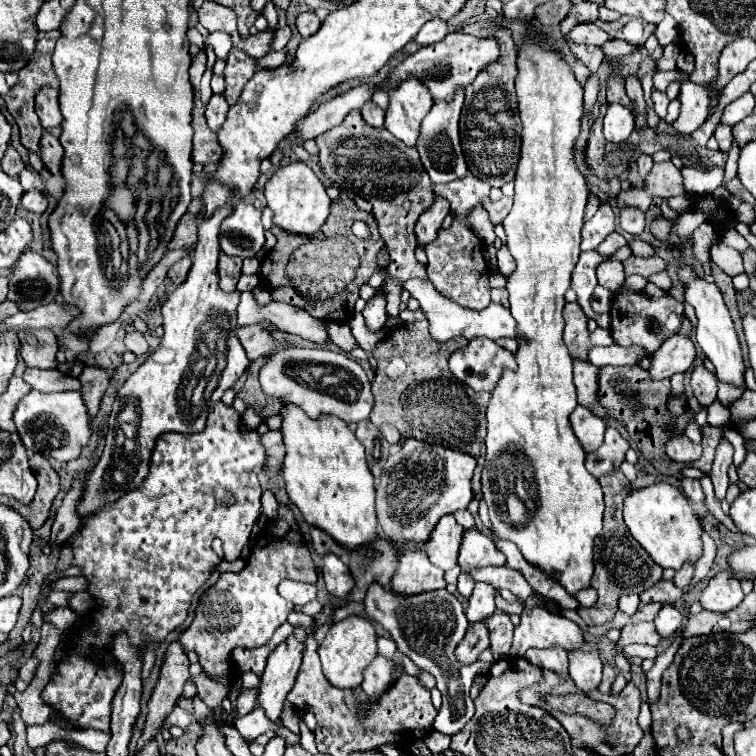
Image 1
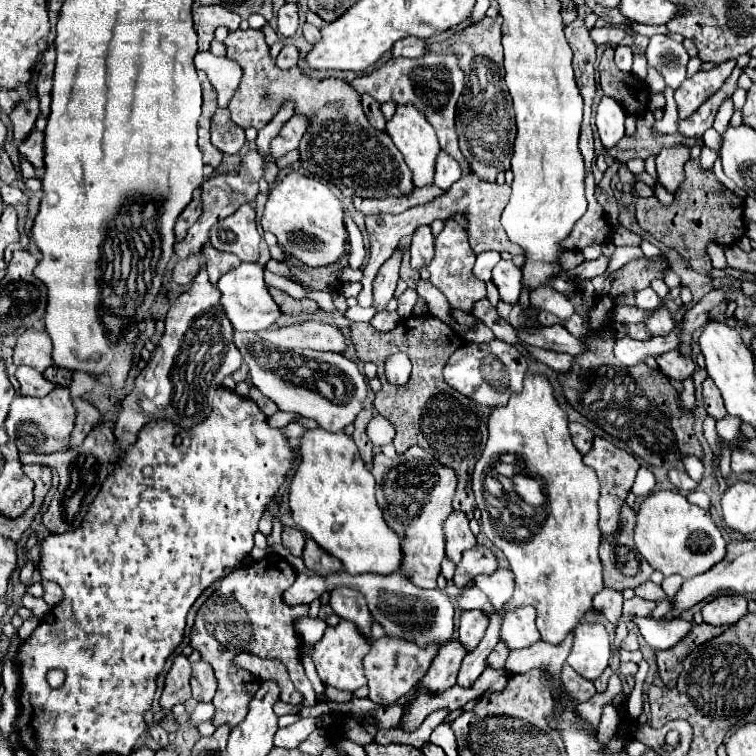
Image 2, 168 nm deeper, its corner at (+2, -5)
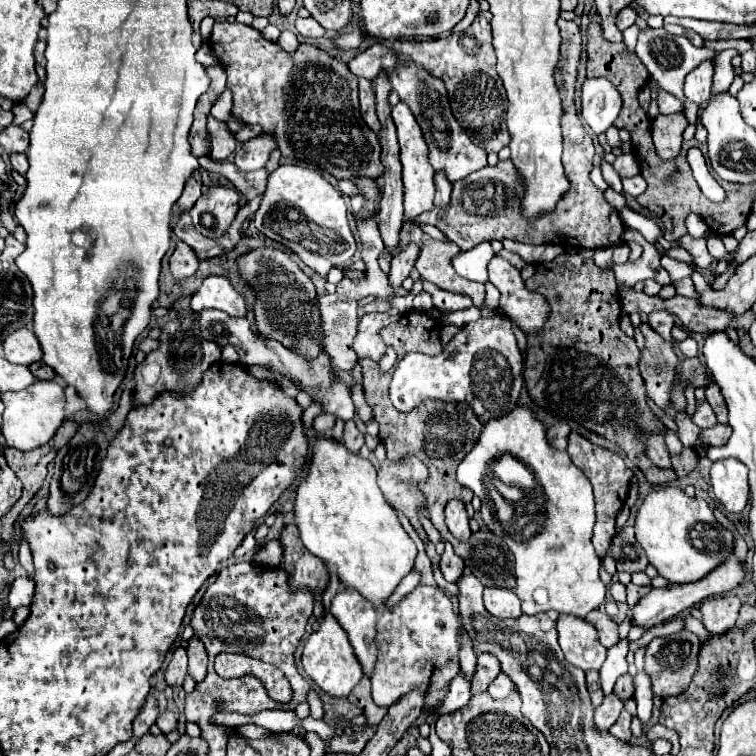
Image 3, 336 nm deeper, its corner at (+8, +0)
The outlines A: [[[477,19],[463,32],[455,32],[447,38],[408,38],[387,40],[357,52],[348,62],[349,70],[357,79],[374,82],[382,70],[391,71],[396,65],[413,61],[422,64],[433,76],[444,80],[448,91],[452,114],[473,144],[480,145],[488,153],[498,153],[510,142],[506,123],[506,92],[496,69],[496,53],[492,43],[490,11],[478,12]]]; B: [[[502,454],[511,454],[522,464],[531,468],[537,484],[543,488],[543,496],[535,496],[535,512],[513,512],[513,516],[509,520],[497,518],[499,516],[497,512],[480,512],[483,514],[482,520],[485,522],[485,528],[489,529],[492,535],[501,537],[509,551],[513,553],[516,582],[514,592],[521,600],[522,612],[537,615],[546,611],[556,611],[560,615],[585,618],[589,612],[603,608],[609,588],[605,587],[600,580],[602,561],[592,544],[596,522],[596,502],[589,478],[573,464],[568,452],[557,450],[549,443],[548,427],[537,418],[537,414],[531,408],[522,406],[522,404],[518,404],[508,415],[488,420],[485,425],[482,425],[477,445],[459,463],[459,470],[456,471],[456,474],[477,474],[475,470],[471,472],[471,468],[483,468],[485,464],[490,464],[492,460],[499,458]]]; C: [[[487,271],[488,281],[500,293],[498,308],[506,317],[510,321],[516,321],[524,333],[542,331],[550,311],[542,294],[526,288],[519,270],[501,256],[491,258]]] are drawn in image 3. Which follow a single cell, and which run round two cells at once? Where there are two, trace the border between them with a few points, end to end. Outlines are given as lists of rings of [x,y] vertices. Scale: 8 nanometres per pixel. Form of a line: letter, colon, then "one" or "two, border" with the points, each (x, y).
A: two, border (382, 44), (387, 45), (395, 52), (398, 63)
B: one
C: one

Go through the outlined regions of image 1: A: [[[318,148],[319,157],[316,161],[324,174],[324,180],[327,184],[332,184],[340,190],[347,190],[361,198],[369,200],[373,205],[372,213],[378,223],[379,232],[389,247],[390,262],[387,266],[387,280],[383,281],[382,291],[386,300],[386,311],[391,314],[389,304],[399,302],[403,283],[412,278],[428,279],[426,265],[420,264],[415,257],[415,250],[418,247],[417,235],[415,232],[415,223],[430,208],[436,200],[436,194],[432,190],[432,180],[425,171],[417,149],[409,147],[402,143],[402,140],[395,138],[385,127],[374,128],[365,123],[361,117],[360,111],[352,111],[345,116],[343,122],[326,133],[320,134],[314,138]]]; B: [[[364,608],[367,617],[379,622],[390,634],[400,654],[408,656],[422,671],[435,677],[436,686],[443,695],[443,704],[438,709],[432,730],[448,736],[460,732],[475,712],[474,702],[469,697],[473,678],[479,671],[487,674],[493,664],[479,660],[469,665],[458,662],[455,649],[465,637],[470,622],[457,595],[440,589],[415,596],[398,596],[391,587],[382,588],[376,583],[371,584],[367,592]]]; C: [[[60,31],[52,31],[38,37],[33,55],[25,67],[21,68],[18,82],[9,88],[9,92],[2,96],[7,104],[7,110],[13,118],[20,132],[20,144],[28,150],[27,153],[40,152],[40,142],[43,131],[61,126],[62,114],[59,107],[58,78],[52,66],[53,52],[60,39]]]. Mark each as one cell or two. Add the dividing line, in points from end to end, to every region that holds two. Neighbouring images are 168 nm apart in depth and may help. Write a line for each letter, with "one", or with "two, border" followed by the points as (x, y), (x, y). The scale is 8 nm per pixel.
A: one
B: one
C: two, border (57, 89), (52, 86), (44, 86), (34, 96), (34, 111), (44, 130)

